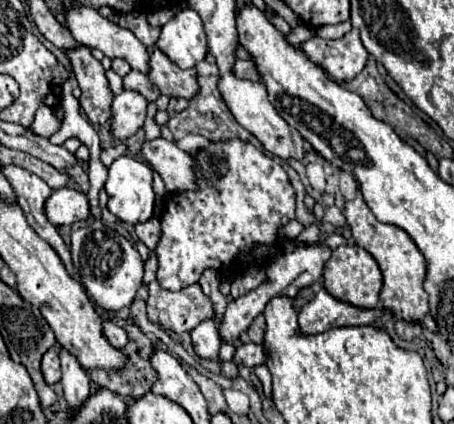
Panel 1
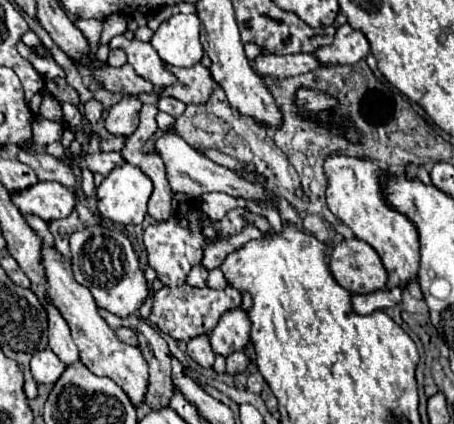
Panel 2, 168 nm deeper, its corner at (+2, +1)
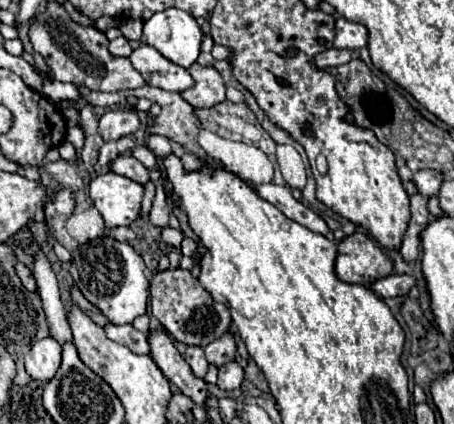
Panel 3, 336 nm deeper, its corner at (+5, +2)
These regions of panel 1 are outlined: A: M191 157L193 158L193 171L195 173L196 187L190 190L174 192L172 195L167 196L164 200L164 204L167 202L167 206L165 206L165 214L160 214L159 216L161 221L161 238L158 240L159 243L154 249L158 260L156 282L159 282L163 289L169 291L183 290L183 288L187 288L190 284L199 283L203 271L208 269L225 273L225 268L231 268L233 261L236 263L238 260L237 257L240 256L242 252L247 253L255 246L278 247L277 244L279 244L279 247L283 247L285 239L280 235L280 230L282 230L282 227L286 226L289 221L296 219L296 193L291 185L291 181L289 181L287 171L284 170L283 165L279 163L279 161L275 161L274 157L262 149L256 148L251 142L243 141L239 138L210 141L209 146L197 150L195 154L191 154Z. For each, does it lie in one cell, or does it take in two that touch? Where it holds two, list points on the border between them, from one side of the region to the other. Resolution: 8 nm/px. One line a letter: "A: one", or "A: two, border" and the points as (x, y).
A: one

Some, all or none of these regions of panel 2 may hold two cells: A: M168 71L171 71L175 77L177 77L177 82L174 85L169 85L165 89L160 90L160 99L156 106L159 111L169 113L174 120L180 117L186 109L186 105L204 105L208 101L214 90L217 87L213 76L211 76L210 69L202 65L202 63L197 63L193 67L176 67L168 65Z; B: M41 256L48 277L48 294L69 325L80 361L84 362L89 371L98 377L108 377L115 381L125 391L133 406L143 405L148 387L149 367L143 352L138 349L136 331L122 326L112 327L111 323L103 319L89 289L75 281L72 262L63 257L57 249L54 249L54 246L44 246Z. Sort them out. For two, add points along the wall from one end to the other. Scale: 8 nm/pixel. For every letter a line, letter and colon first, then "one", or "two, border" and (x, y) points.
A: two, border (161, 96), (172, 96), (186, 104)
B: two, border (115, 327), (115, 334), (123, 342), (137, 346)

